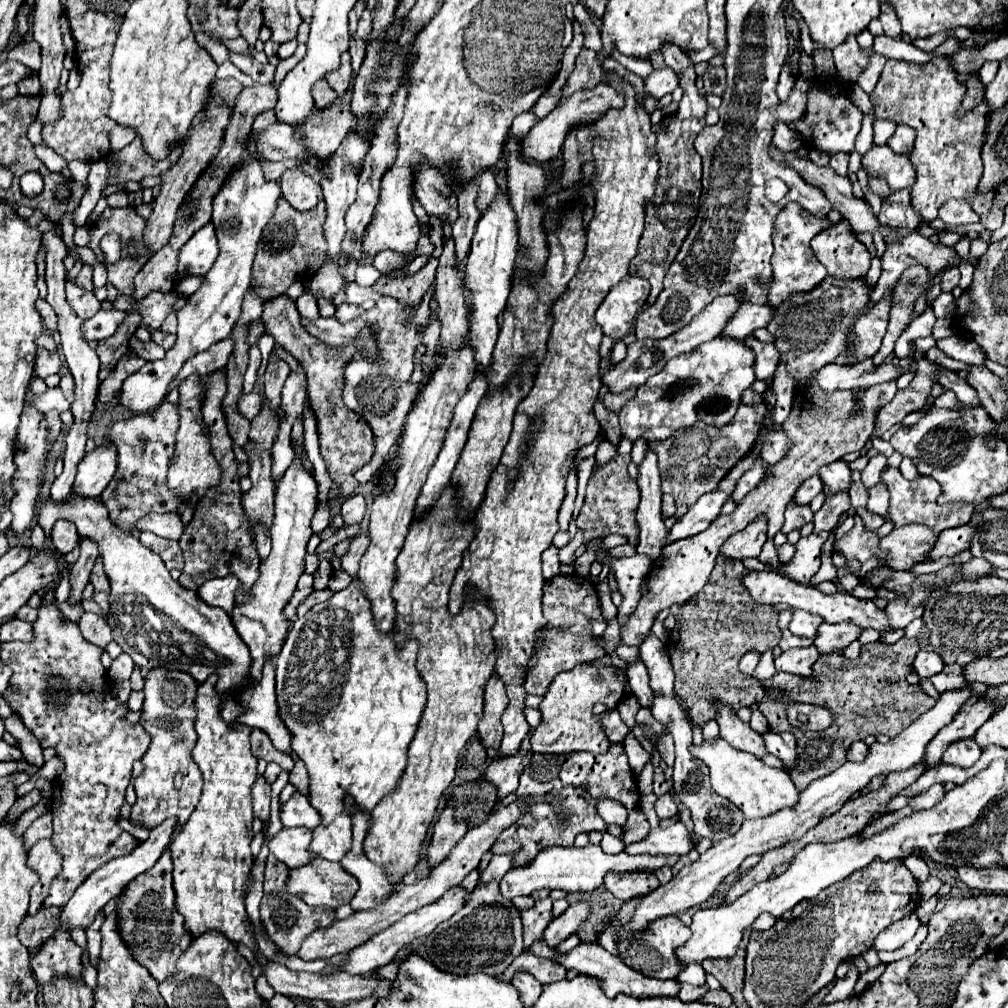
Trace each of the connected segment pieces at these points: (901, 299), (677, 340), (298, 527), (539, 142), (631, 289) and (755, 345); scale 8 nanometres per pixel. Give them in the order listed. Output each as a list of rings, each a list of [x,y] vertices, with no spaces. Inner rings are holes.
[[[912,266],[902,272],[902,276],[892,292],[890,324],[888,324],[888,332],[882,340],[882,346],[876,352],[876,358],[874,358],[876,364],[882,364],[894,352],[894,342],[912,322],[916,300],[926,292],[924,284],[928,284],[928,268]]]
[[[722,296],[722,298],[716,298],[704,312],[700,312],[700,316],[696,316],[692,320],[692,324],[686,324],[680,332],[664,338],[664,340],[636,340],[634,344],[628,346],[628,352],[626,352],[626,358],[614,366],[610,366],[604,374],[602,374],[602,384],[608,388],[608,392],[612,394],[620,394],[628,388],[640,388],[640,384],[644,384],[650,376],[654,376],[656,372],[660,372],[664,368],[664,364],[680,354],[686,354],[686,352],[692,352],[692,348],[700,346],[702,342],[708,342],[708,340],[714,340],[724,324],[728,322],[728,318],[736,312],[740,304],[736,302],[734,296]]]
[[[298,452],[294,458],[294,464],[286,470],[282,480],[276,486],[276,512],[274,512],[274,524],[270,528],[272,534],[272,552],[270,556],[260,564],[260,580],[252,588],[252,600],[244,602],[242,606],[236,606],[232,612],[232,622],[240,634],[240,638],[248,644],[252,654],[252,670],[250,676],[254,680],[260,680],[262,666],[266,660],[266,654],[274,656],[280,652],[288,620],[282,616],[282,608],[292,598],[296,590],[296,582],[304,572],[304,556],[306,556],[306,544],[312,536],[310,520],[316,512],[316,480],[306,472],[302,466]]]
[[[600,82],[596,88],[590,90],[578,90],[574,92],[566,102],[562,102],[554,112],[550,112],[544,120],[540,120],[526,136],[522,142],[522,154],[528,160],[536,160],[536,162],[548,162],[550,158],[554,158],[558,154],[558,150],[564,144],[566,132],[576,126],[576,124],[588,124],[594,122],[596,118],[600,118],[608,108],[622,108],[624,106],[624,96],[618,94],[612,86],[608,86],[606,82]]]
[[[626,276],[618,286],[614,286],[596,310],[596,322],[604,336],[622,340],[630,332],[634,316],[642,310],[642,306],[646,306],[648,292],[650,284],[634,276]]]
[[[748,336],[744,338],[744,344],[748,348],[752,348],[756,360],[754,360],[754,372],[756,372],[756,378],[770,378],[776,370],[776,364],[778,364],[778,350],[774,348],[774,344],[764,344],[760,340],[756,340],[754,336]]]

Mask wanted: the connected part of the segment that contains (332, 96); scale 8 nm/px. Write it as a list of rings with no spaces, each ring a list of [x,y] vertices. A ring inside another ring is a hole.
[[[326,80],[316,82],[316,88],[314,88],[312,96],[314,96],[314,104],[316,104],[316,108],[326,108],[328,104],[336,102],[336,98],[338,98],[338,94],[330,88],[330,84],[328,84]]]

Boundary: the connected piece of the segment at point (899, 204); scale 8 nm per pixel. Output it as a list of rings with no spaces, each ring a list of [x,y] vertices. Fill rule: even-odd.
[[[900,190],[900,192],[894,192],[892,196],[888,196],[888,200],[882,202],[878,220],[884,226],[888,224],[892,228],[898,228],[900,236],[906,236],[908,232],[912,232],[920,222],[920,214],[912,208],[910,190]]]

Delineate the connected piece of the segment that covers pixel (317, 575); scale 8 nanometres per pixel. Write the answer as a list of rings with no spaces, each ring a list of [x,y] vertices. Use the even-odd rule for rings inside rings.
[[[322,558],[318,570],[314,572],[314,590],[324,590],[324,588],[328,588],[330,578],[332,578],[330,560],[328,560],[328,558]]]

